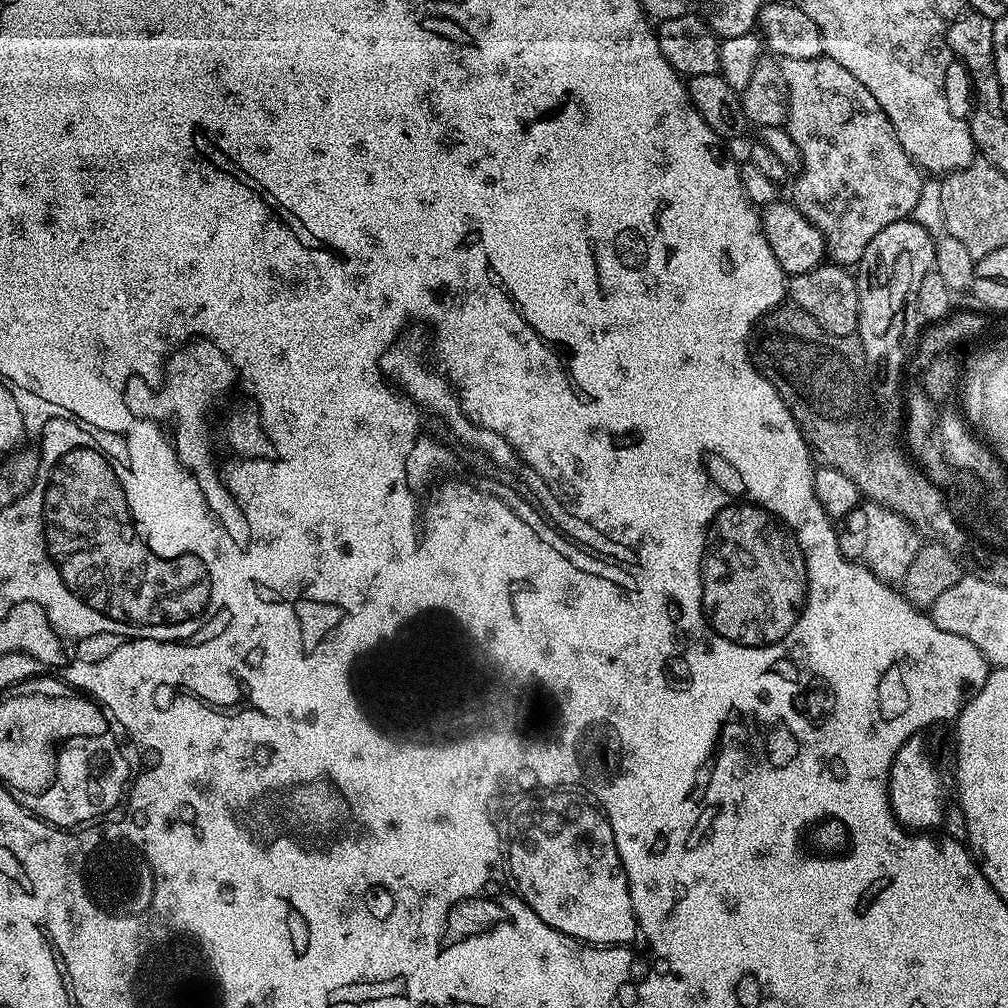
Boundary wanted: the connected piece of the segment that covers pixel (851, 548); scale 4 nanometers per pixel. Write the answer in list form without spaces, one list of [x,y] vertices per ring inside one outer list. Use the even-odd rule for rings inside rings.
[[[871,502],[861,503],[845,514],[839,521],[836,537],[847,560],[866,565],[879,580],[885,582],[903,581],[906,570],[910,570],[910,562],[914,562],[914,554],[918,554],[922,543],[920,533],[911,522],[902,518],[902,514]]]

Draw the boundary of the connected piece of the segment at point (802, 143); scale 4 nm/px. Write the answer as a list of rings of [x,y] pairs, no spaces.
[[[818,55],[814,58],[783,58],[779,61],[782,70],[782,78],[786,82],[786,90],[788,91],[788,118],[786,127],[790,138],[794,138],[794,143],[798,146],[798,150],[804,159],[804,166],[800,169],[795,177],[796,189],[790,195],[791,203],[795,204],[796,209],[804,215],[808,221],[814,226],[818,226],[818,230],[824,239],[824,247],[826,256],[831,263],[841,266],[859,265],[862,254],[866,254],[866,246],[870,246],[871,240],[876,237],[881,230],[886,230],[886,226],[890,226],[899,220],[907,220],[911,217],[914,206],[918,206],[918,194],[922,194],[921,169],[916,167],[911,158],[906,154],[906,150],[902,150],[902,142],[898,142],[898,134],[894,134],[894,126],[890,122],[890,118],[886,118],[886,114],[882,110],[882,106],[878,106],[878,98],[874,98],[874,94],[870,94],[870,90],[866,90],[866,86],[862,86],[862,82],[858,82],[858,78],[854,78],[854,74],[850,74],[850,70],[845,70],[843,66],[838,66],[838,62],[834,62],[826,55]]]

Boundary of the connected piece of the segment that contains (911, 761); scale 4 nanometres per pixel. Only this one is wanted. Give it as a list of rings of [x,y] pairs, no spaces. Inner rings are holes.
[[[921,735],[910,737],[902,744],[891,763],[888,775],[888,796],[892,812],[905,828],[915,832],[926,832],[939,824],[944,814],[946,790],[937,766],[930,760],[928,748]]]

